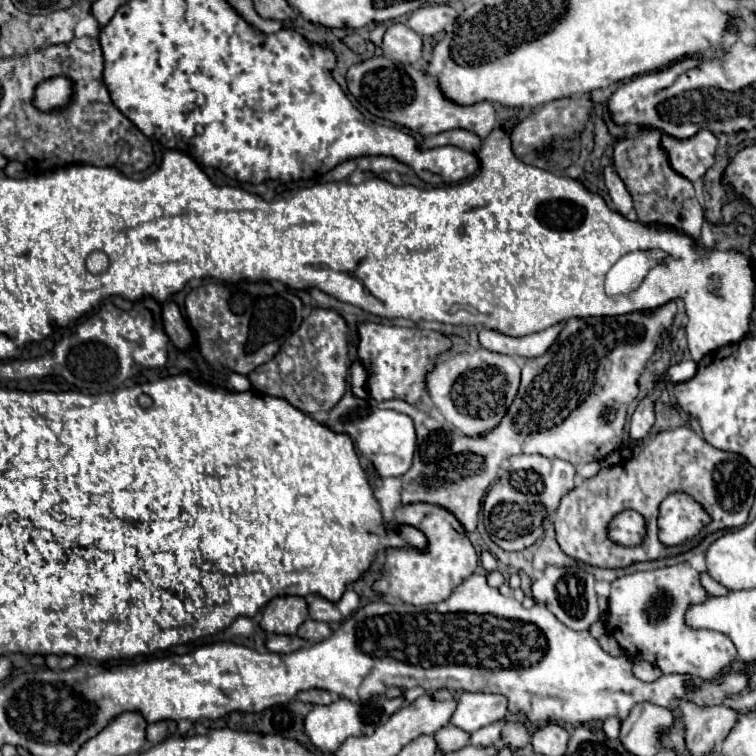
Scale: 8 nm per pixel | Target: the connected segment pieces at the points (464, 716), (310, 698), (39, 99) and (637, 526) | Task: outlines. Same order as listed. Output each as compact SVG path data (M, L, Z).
M463 692L457 698L457 710L453 712L449 724L475 732L487 724L503 720L507 716L507 698L483 692Z
M307 690L307 692L301 692L297 696L297 700L309 702L309 704L331 704L333 696L329 692L325 692L325 690Z
M57 76L51 80L45 80L43 84L37 86L35 94L35 106L39 110L55 110L67 106L71 100L71 80Z
M623 510L609 522L607 536L619 546L639 546L645 538L645 520L635 510Z

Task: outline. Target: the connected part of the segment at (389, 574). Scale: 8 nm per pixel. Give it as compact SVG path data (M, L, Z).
M407 504L395 510L389 526L395 528L399 524L411 524L419 528L427 540L429 550L415 550L415 548L391 548L385 550L385 568L381 578L375 582L375 590L385 596L395 596L407 604L435 604L445 600L451 594L451 588L471 576L479 564L479 556L471 546L463 526L459 520L447 512L445 508L433 504Z

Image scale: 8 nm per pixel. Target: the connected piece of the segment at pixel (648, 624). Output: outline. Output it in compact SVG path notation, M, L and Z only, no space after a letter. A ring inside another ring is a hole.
M689 562L651 572L635 572L611 584L605 624L631 660L647 660L663 672L683 672L713 680L735 662L735 646L721 632L687 628L683 620L685 610L705 598L707 592Z

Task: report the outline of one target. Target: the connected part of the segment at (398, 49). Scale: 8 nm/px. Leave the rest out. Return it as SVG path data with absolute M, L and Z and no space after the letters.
M391 24L383 36L383 44L381 50L385 56L399 60L399 62L409 62L415 64L421 58L421 50L423 50L423 40L417 32L413 32L409 26L405 24Z

